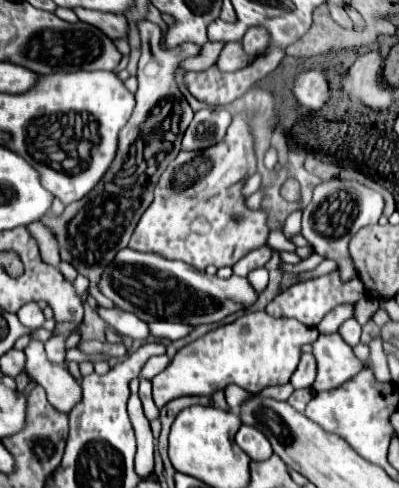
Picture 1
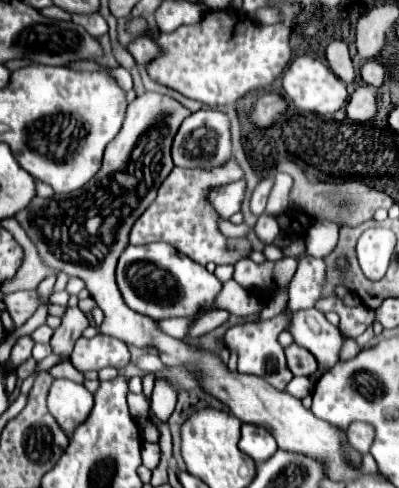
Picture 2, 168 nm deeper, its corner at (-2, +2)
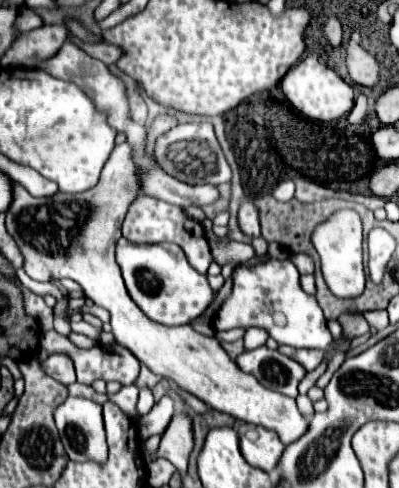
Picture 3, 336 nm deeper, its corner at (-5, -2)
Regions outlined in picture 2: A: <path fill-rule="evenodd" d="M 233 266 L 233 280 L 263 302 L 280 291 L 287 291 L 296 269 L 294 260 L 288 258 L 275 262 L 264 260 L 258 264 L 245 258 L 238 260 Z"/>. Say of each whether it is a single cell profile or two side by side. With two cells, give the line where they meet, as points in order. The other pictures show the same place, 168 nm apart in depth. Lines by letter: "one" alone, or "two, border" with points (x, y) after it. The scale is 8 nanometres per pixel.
A: one

